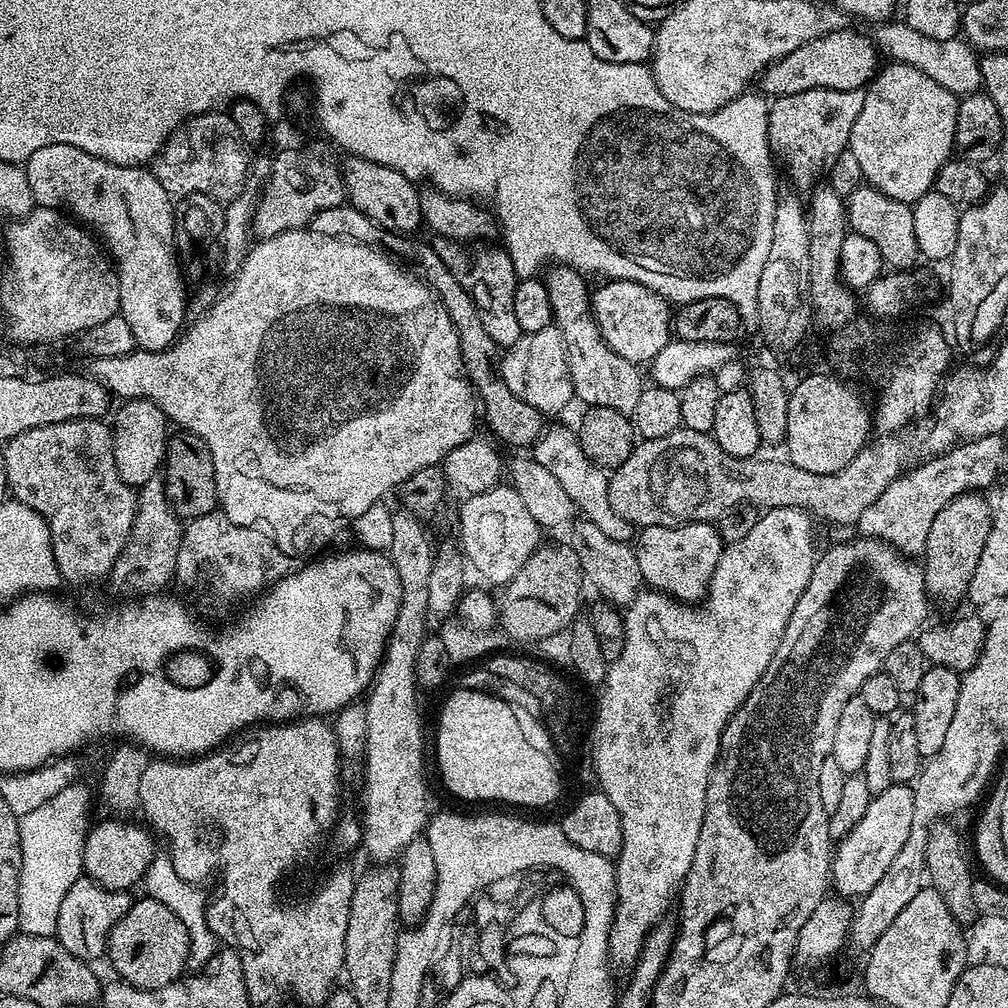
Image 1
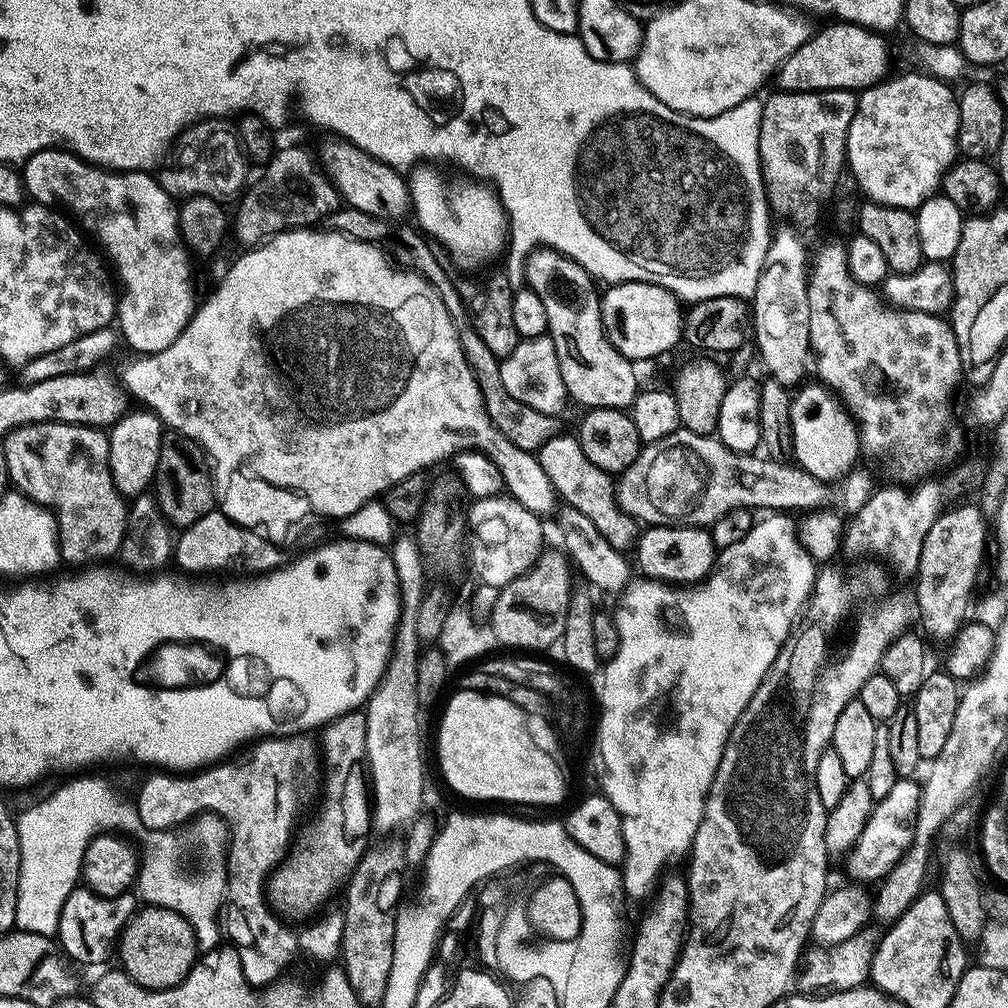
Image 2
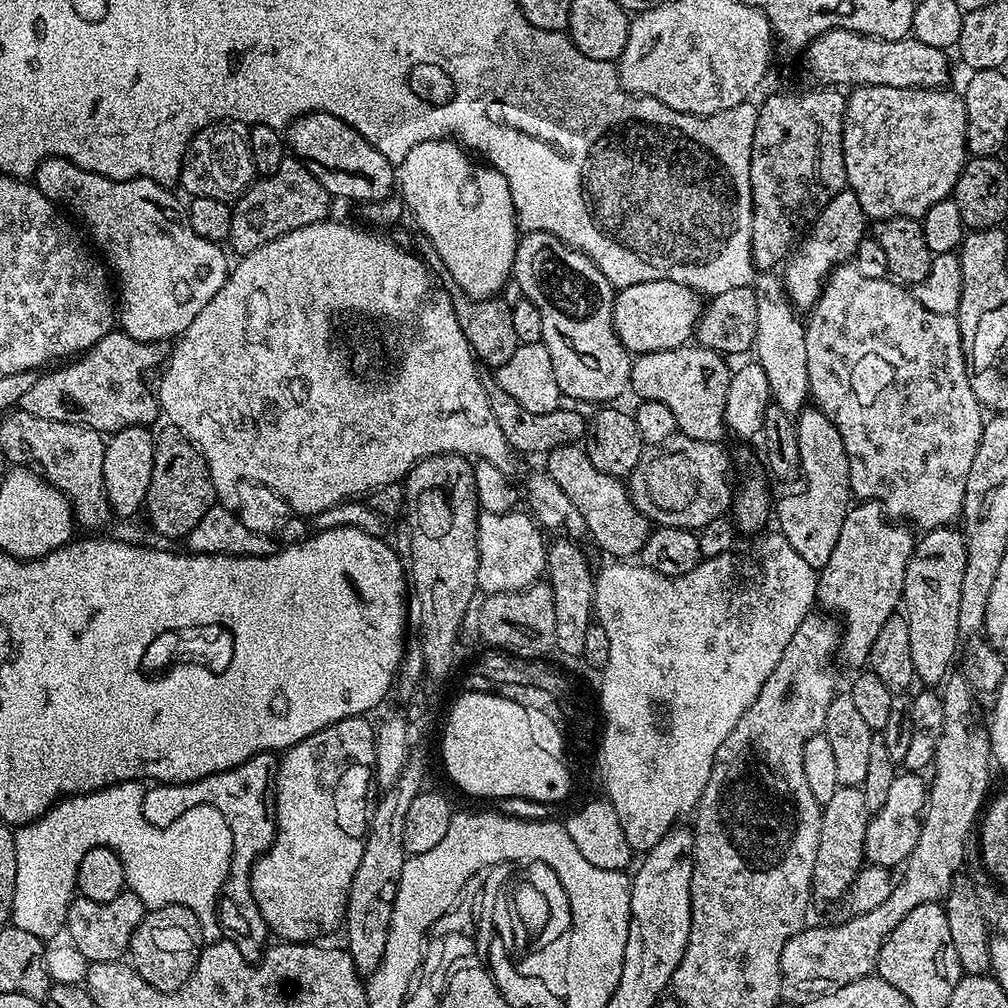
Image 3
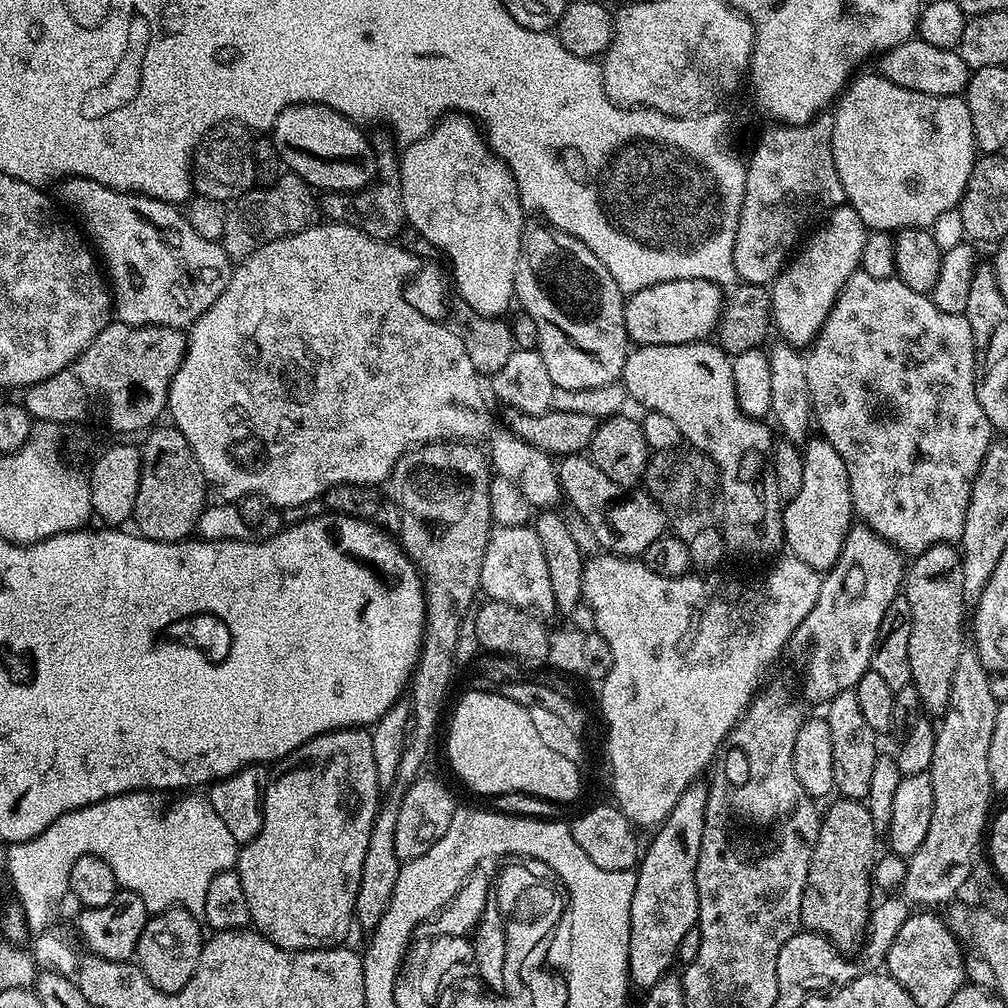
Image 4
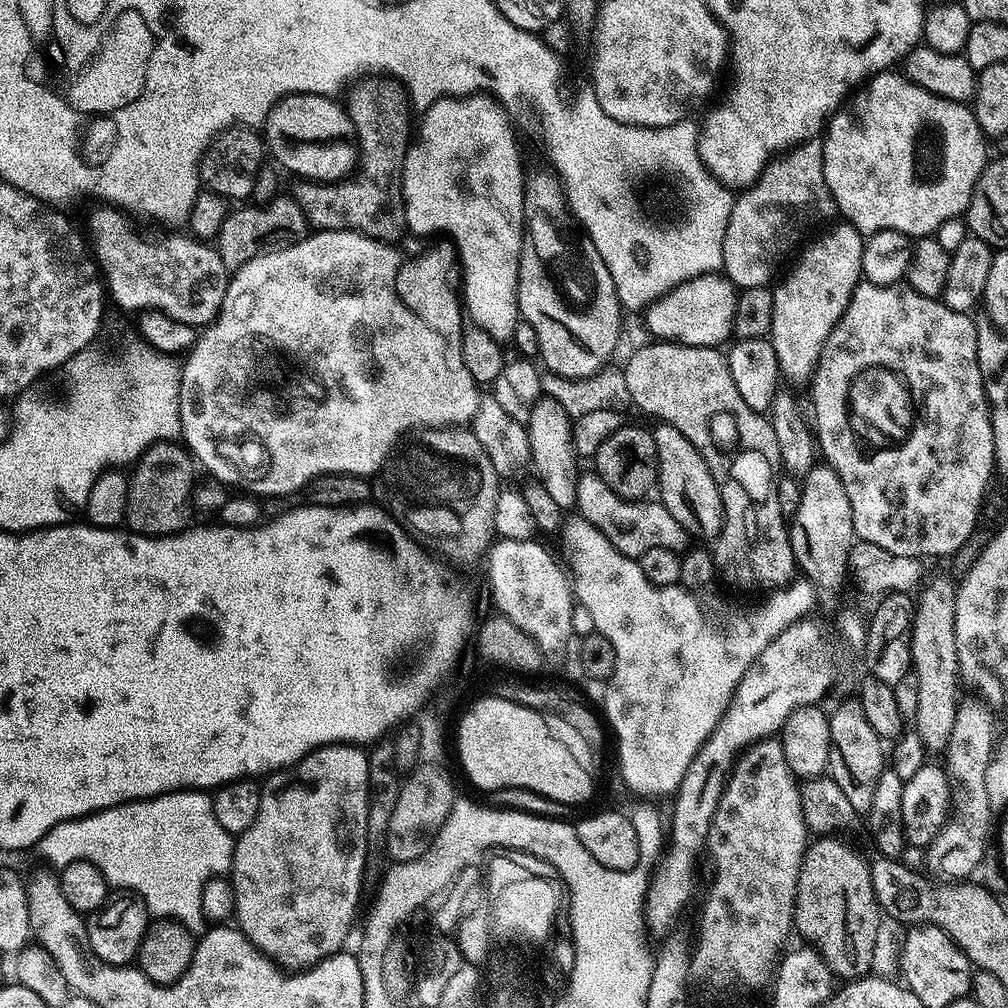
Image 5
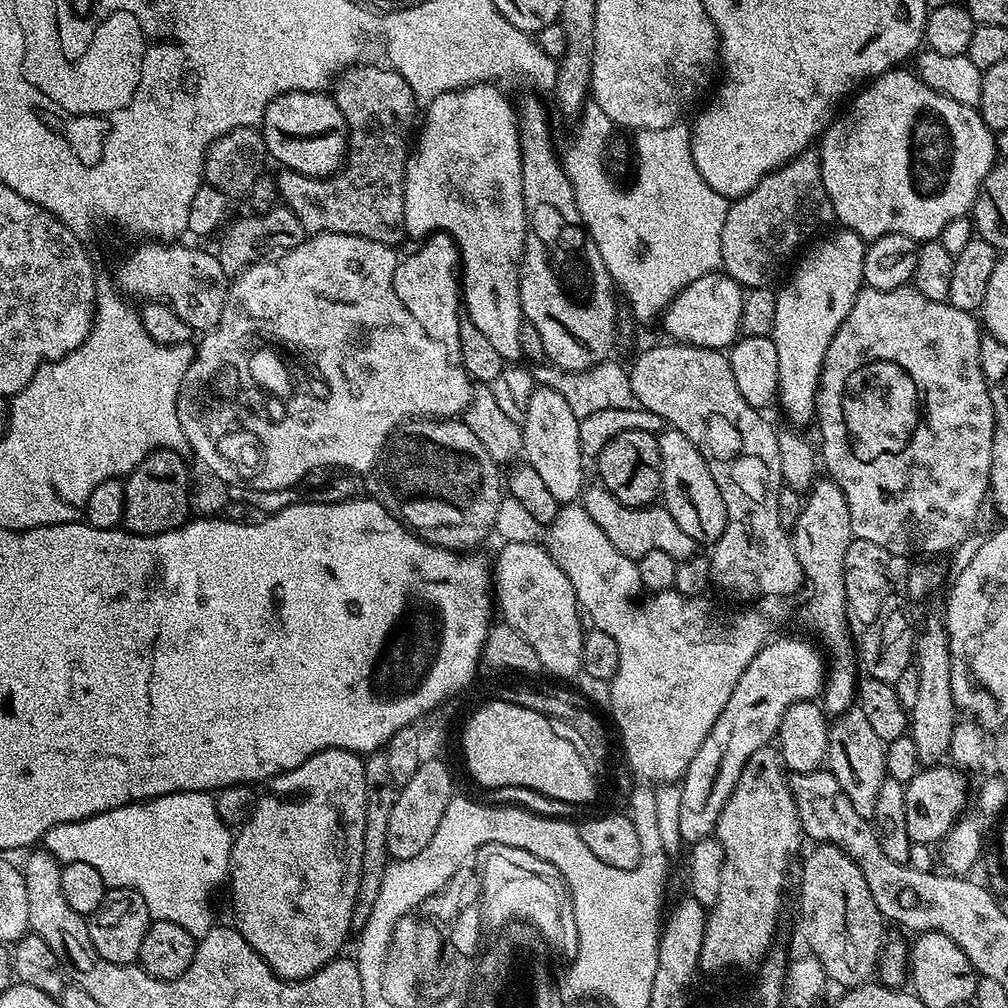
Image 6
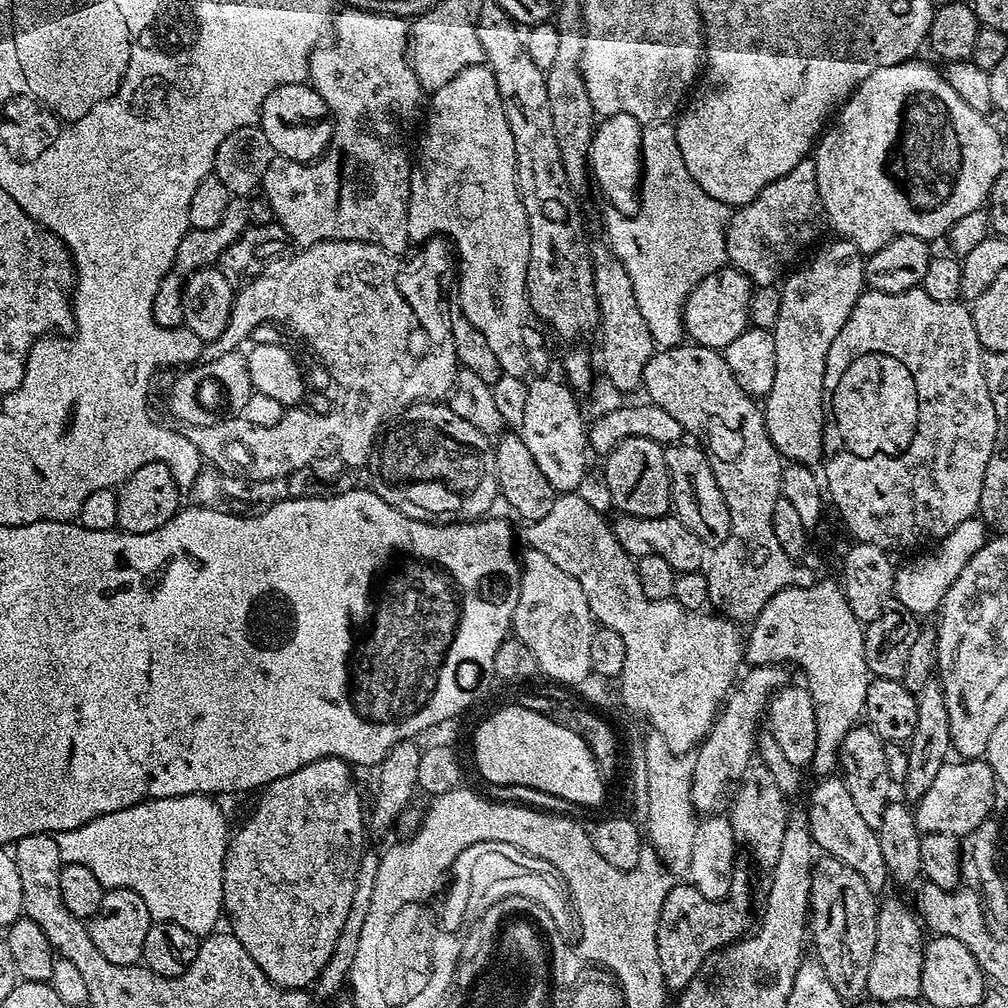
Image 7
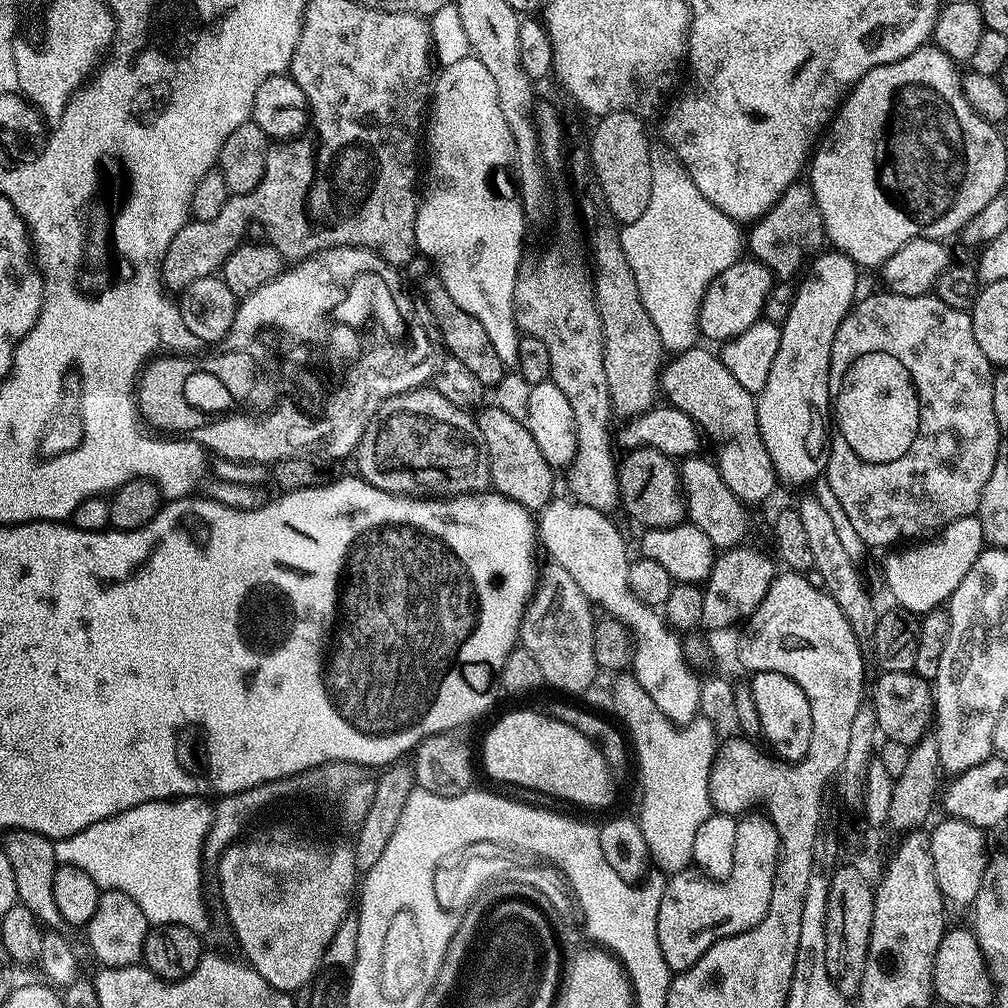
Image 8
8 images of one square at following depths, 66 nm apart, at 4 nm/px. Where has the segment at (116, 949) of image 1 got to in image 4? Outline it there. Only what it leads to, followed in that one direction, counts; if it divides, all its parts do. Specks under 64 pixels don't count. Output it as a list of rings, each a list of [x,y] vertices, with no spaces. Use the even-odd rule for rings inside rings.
[[[168,908],[164,912],[149,915],[142,938],[138,938],[134,960],[140,965],[145,978],[159,992],[181,992],[186,982],[190,982],[206,939],[205,933],[200,933],[200,928],[201,921],[184,908]]]

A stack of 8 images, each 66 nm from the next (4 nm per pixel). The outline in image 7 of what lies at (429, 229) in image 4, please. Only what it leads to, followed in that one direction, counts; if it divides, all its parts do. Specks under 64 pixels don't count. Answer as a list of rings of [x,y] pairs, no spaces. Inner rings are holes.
[[[487,63],[475,64],[450,78],[446,86],[431,93],[432,105],[427,105],[426,119],[422,124],[424,137],[420,140],[420,157],[415,157],[412,177],[410,178],[410,198],[408,199],[408,239],[412,242],[423,242],[432,237],[447,238],[453,249],[455,259],[458,261],[458,278],[460,274],[460,304],[459,311],[470,319],[486,337],[490,350],[497,357],[501,373],[508,377],[527,379],[530,374],[529,363],[526,359],[526,350],[523,349],[522,330],[526,327],[524,314],[527,315],[526,270],[530,262],[530,226],[526,218],[526,210],[522,206],[522,198],[518,194],[516,185],[516,163],[514,162],[514,134],[510,134],[510,122],[506,122],[506,110],[502,110],[502,98],[498,94],[498,82],[494,82],[494,74]]]

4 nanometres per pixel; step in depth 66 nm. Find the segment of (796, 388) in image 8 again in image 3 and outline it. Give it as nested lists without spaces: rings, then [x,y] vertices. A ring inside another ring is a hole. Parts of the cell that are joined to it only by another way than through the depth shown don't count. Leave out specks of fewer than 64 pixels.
[[[845,188],[823,207],[821,214],[809,228],[807,234],[797,243],[789,257],[782,279],[788,299],[797,310],[811,310],[820,297],[829,273],[839,264],[851,261],[858,246],[866,238],[868,219],[858,196]]]

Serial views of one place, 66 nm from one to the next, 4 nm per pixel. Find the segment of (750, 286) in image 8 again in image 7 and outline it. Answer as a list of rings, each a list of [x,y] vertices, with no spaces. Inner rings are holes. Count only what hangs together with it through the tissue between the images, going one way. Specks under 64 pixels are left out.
[[[725,266],[717,272],[706,274],[698,286],[688,296],[684,304],[684,330],[687,339],[693,344],[701,344],[704,348],[722,350],[738,338],[750,326],[748,307],[754,291],[754,285],[746,274],[737,268]]]

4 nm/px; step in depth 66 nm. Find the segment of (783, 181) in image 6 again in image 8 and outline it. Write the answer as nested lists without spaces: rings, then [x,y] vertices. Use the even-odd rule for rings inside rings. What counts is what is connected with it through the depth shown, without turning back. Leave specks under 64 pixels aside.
[[[797,182],[791,184],[778,198],[778,202],[759,220],[751,225],[752,228],[746,232],[746,248],[750,251],[751,259],[757,260],[759,264],[764,264],[773,277],[780,282],[788,282],[793,278],[792,275],[800,267],[807,265],[810,258],[815,257],[817,253],[825,247],[826,237],[824,234],[824,223],[822,222],[822,210],[818,210],[818,202],[812,193],[811,183]]]

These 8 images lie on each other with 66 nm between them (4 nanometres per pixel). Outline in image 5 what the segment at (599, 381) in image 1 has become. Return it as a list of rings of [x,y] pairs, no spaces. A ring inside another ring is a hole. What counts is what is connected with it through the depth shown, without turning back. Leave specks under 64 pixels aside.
[[[527,177],[524,186],[524,249],[520,251],[518,266],[517,306],[519,315],[530,326],[534,326],[534,334],[538,334],[540,347],[539,359],[544,360],[543,367],[549,373],[561,375],[571,380],[586,379],[606,368],[608,359],[616,352],[620,344],[620,315],[622,309],[618,290],[614,286],[614,278],[610,278],[610,270],[606,270],[606,262],[602,262],[602,254],[594,246],[583,228],[570,219],[566,211],[564,190],[557,177]]]

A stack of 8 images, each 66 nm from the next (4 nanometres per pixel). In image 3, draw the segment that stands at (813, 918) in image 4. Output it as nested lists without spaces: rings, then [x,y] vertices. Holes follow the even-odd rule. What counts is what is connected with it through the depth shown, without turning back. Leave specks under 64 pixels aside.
[[[842,786],[834,790],[834,798],[823,805],[818,834],[818,862],[814,862],[812,895],[819,900],[840,900],[847,897],[856,876],[865,867],[864,847],[868,823],[873,813],[866,806],[863,787]]]

